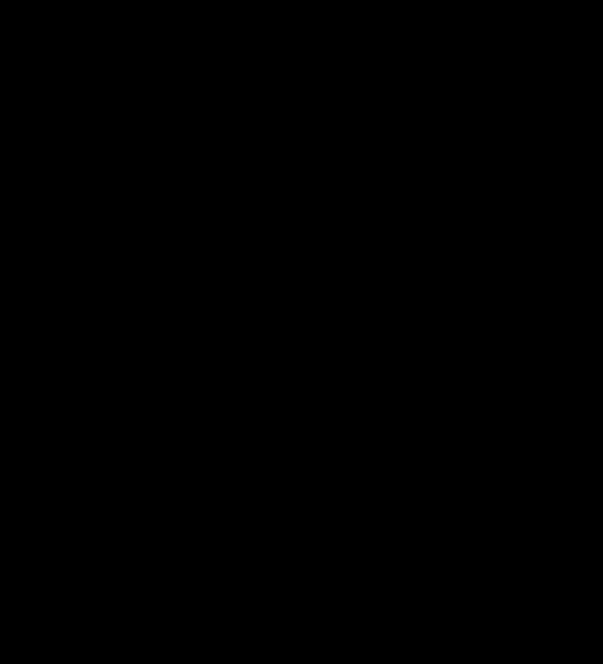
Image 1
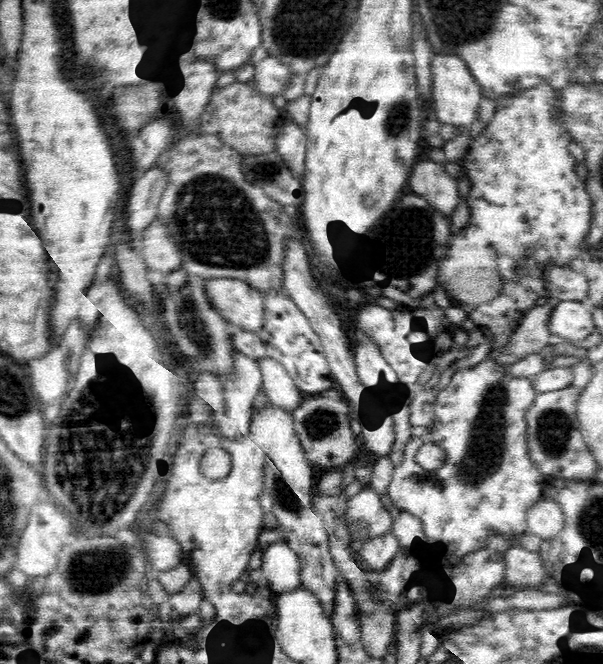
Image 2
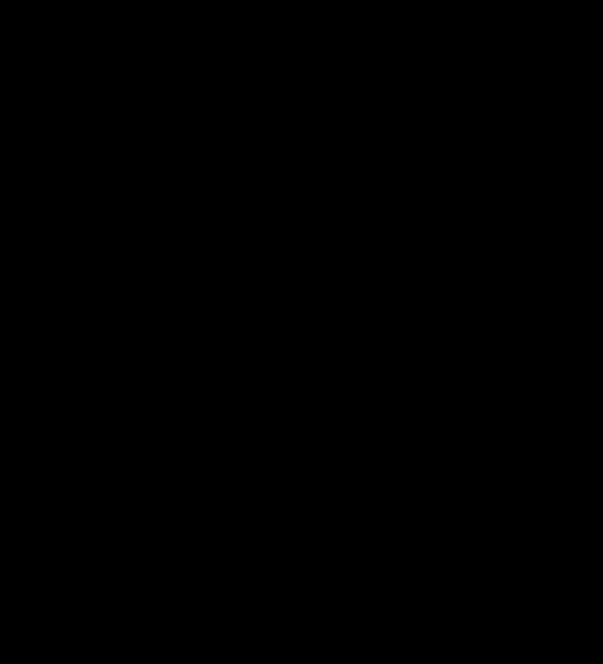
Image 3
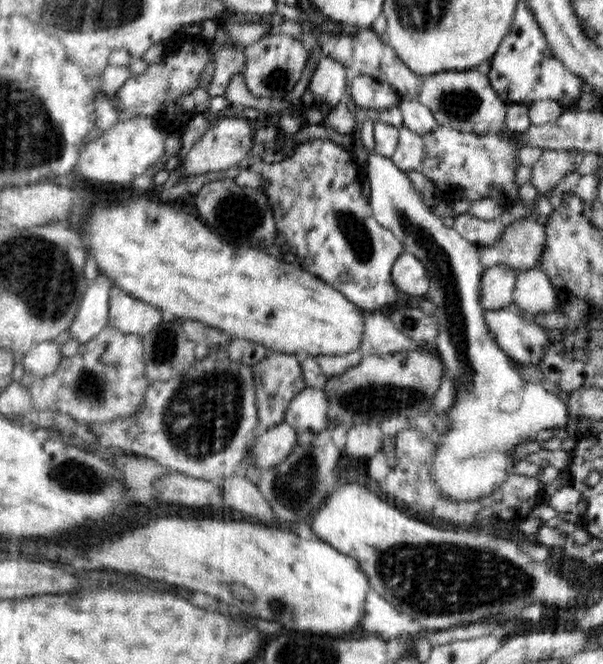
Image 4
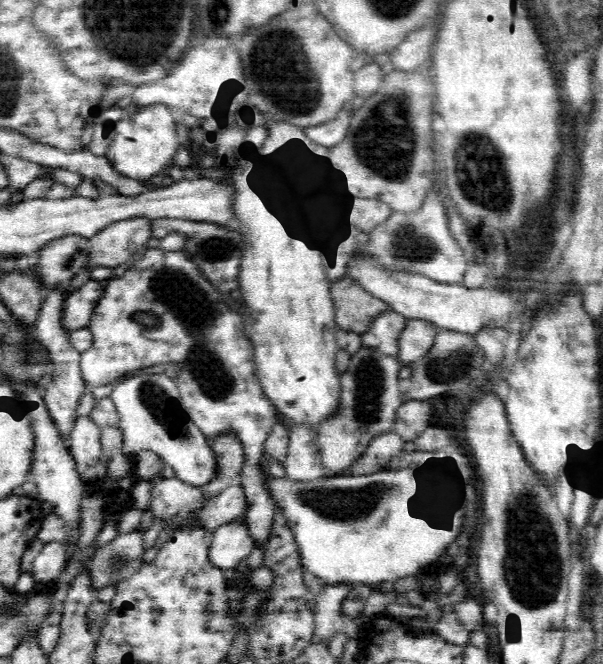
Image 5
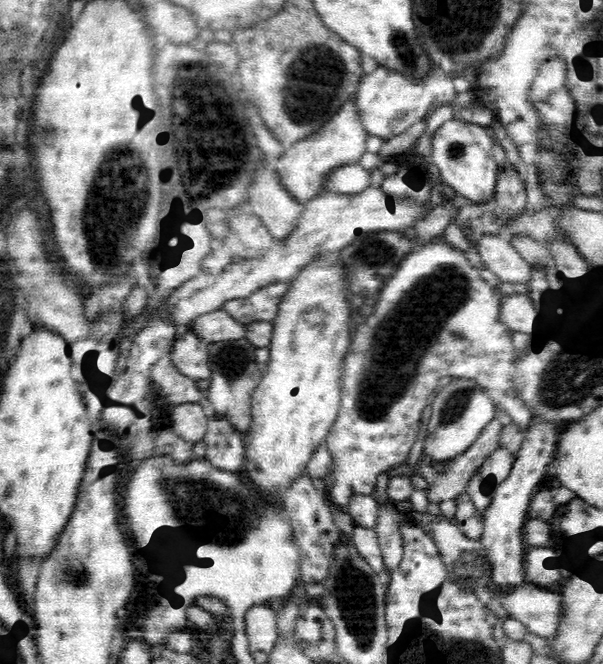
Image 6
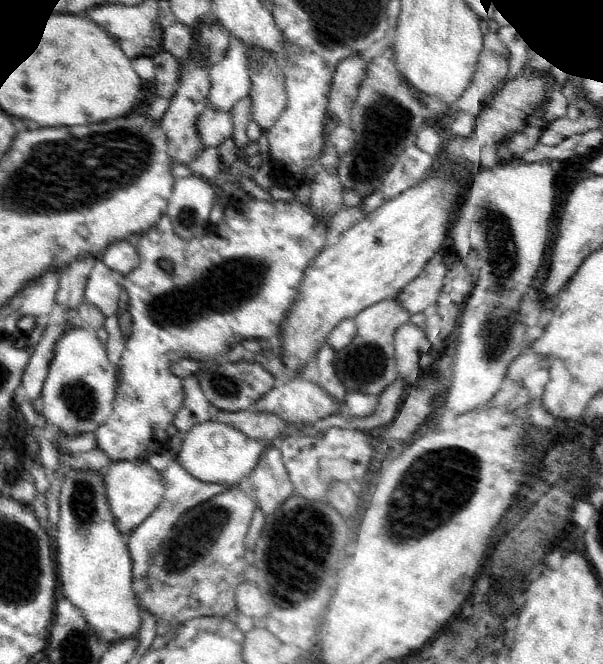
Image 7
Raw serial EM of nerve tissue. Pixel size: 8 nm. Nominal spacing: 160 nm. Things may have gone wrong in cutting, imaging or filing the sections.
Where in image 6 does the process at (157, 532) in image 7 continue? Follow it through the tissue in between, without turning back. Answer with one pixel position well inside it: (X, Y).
(343, 142)

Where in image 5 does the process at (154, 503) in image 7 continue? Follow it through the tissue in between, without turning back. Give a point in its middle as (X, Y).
(208, 82)

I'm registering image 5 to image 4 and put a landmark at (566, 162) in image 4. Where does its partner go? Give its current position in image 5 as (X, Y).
(94, 578)

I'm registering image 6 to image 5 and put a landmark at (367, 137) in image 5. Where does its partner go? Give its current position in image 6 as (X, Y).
(232, 130)

